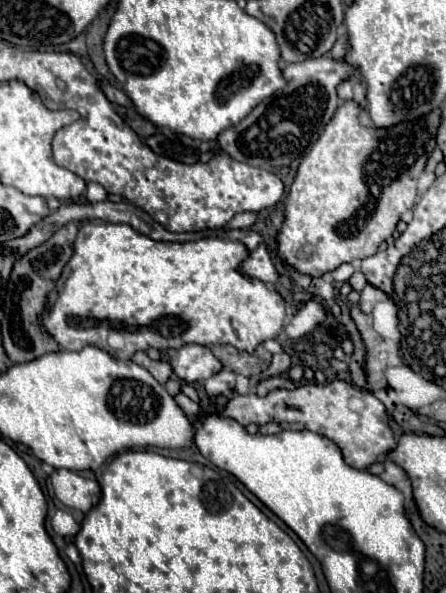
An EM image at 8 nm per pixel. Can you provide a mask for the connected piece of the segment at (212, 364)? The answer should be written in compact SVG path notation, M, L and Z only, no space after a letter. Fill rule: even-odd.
M186 345L176 351L176 357L170 359L172 373L186 383L196 383L196 381L206 381L214 373L222 369L222 363L210 355L208 347L202 345Z

